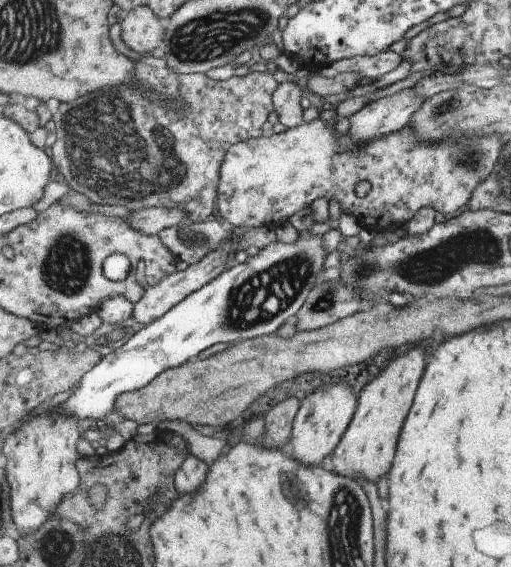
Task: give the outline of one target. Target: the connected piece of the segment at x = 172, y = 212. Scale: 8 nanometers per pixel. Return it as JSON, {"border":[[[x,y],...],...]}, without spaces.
{"border":[[[140,208],[132,212],[127,219],[136,231],[156,236],[166,228],[188,222],[188,215],[183,208]]]}

